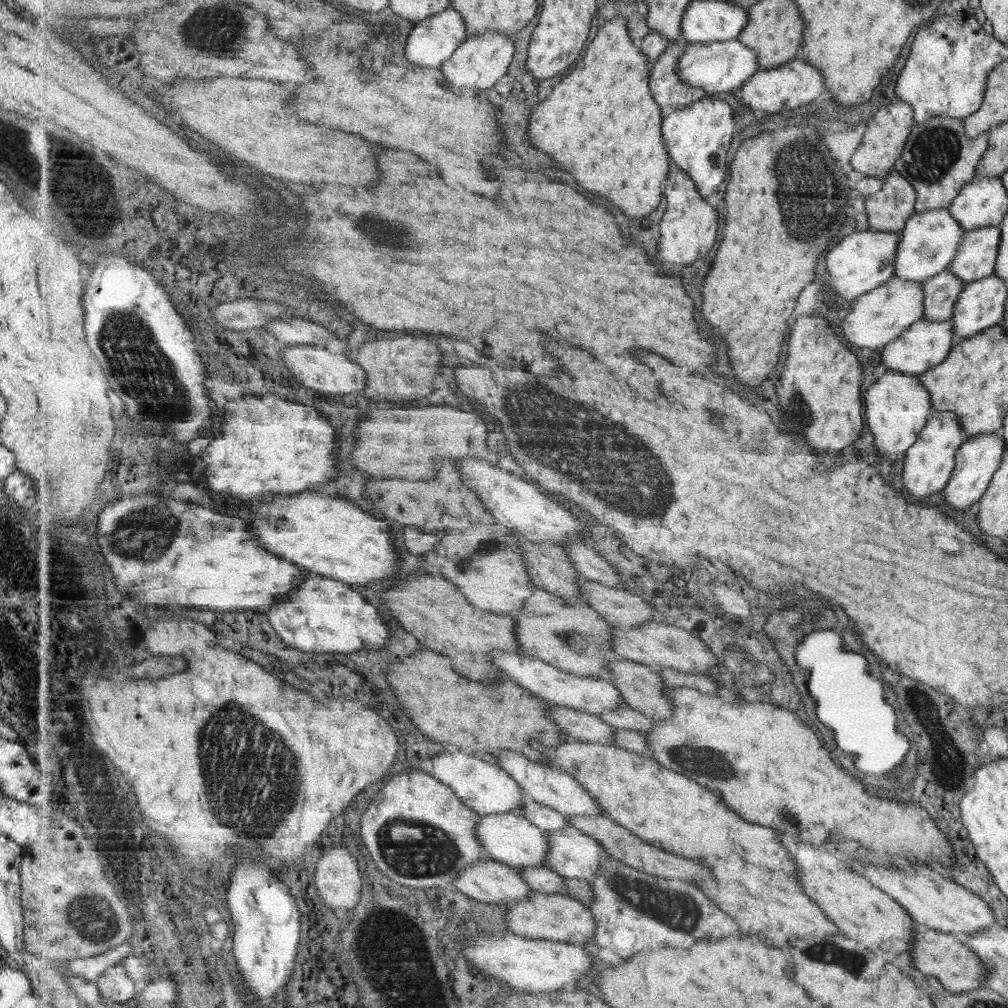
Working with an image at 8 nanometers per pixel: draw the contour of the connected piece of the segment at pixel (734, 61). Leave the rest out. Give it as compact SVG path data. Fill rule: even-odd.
M738 39L717 43L699 43L687 41L687 49L683 51L681 59L679 59L676 72L685 83L695 86L695 88L703 88L707 94L716 95L718 92L723 95L730 93L735 88L742 88L745 83L760 71L759 56L755 50L751 50L749 46L741 43Z

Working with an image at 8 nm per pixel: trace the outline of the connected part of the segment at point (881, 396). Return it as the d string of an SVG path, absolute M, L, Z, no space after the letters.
M886 370L864 395L866 420L874 438L875 446L881 450L883 458L889 462L903 460L904 453L915 443L918 433L926 426L934 414L927 388L921 384L919 376L905 376L897 370Z

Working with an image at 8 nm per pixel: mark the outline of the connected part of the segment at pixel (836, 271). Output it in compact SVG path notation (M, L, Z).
M857 231L841 239L829 252L826 269L830 286L839 297L855 302L860 296L875 291L894 277L895 251L898 250L899 235L893 232Z

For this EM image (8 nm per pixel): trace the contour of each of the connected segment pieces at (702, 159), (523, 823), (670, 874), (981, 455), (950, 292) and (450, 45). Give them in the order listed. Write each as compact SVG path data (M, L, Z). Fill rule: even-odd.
M722 98L703 99L671 111L663 121L663 139L665 147L681 170L685 170L697 184L697 188L707 200L717 192L717 188L727 180L729 172L729 150L733 146L735 122L733 108Z
M517 812L481 815L477 823L479 840L487 848L489 857L508 864L513 868L541 867L547 865L549 853L549 834L535 826L531 820Z
M577 815L577 818L573 818L571 822L579 830L583 830L587 835L591 835L599 840L602 846L605 846L607 851L613 854L613 856L617 856L628 865L641 869L641 871L647 871L647 873L653 873L655 876L677 880L695 880L695 878L699 879L699 877L705 874L701 866L699 868L693 868L693 864L687 858L683 858L683 856L679 856L677 853L672 853L663 847L655 846L639 838L632 830L617 824L617 822L614 822L607 815L599 819L599 826L597 826L595 818L591 818L590 815Z
M999 433L977 434L967 436L967 440L955 451L954 467L949 480L941 492L943 499L950 510L961 512L978 502L990 485L994 472L998 470L1002 456L1005 454L1006 445L1000 438Z
M946 269L930 279L924 280L922 290L925 294L923 298L923 320L929 322L941 322L948 320L954 314L955 299L962 294L963 280L953 276Z
M451 6L439 15L431 16L429 19L418 22L408 36L407 58L420 68L432 70L441 69L457 51L457 48L467 40L467 24L462 15Z

